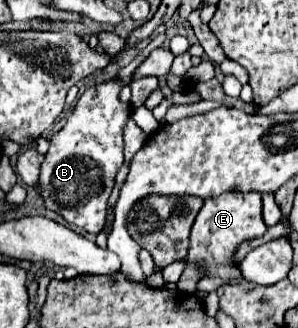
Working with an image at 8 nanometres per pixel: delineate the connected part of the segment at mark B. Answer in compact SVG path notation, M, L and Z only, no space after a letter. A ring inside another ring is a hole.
M113 77L85 89L65 127L51 137L51 147L41 165L39 181L43 185L41 197L45 207L59 213L71 225L95 235L105 225L107 199L115 187L115 175L123 165L123 127L131 117L131 105L119 99L123 85L119 77Z

